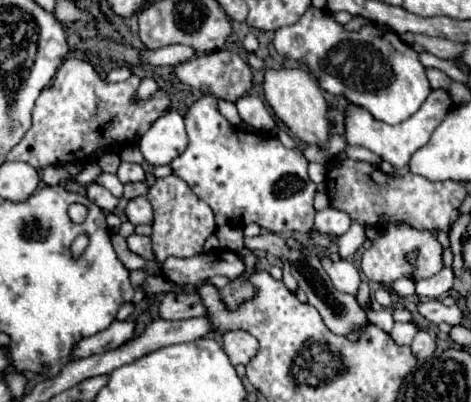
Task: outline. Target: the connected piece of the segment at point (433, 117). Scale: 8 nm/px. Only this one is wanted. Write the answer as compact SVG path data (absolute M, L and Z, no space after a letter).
M432 88L426 102L420 106L420 110L416 114L412 114L408 120L404 120L400 124L386 124L386 122L376 120L362 106L348 104L346 110L344 110L346 112L346 134L344 136L346 136L348 144L364 146L364 148L372 150L374 154L378 154L380 158L384 158L386 162L390 162L392 166L406 166L410 156L430 140L432 132L440 126L440 122L452 110L452 106L454 106L454 102L452 102L448 90Z

